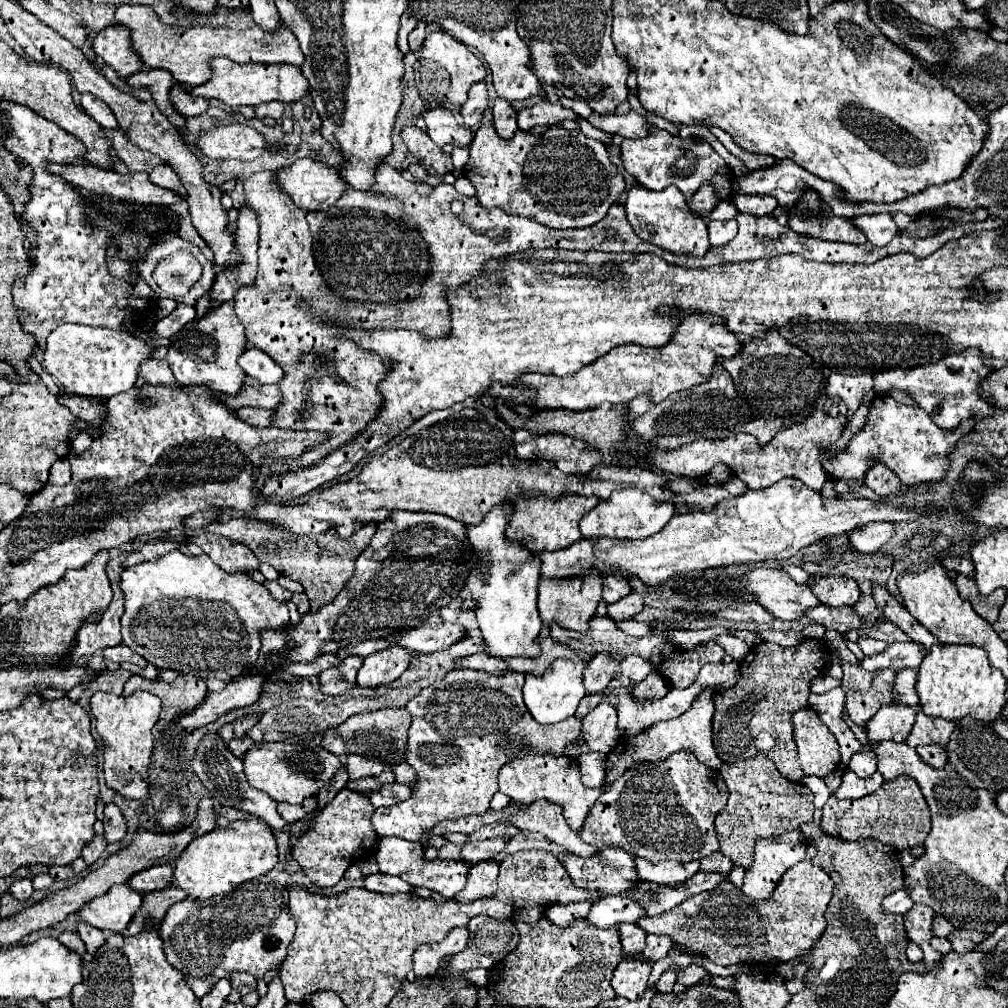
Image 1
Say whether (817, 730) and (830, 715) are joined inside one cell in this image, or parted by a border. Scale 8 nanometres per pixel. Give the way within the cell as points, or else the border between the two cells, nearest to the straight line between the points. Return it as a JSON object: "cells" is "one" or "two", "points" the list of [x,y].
{"cells":"two","points":[[809,706],[819,715],[821,721],[827,725],[829,731],[837,739],[841,766]]}

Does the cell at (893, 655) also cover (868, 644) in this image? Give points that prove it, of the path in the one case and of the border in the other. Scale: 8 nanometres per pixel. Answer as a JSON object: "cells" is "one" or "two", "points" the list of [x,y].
{"cells":"two","points":[[865,656],[871,656],[876,655],[877,653],[882,653],[888,647],[888,644]]}

